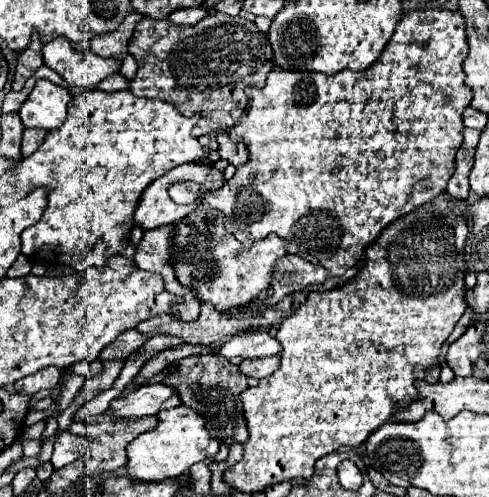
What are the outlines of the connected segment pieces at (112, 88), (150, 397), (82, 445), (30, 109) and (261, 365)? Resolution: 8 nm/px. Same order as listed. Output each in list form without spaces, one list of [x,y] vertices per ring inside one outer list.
[[[116,72],[116,76],[108,76],[108,80],[102,80],[98,84],[98,90],[104,90],[104,92],[118,92],[124,88],[128,88],[128,80],[120,72]]]
[[[152,384],[138,388],[126,398],[112,400],[110,412],[122,418],[144,418],[180,404],[182,404],[180,394],[174,388],[170,388],[168,384]]]
[[[60,432],[58,440],[54,444],[54,452],[52,452],[52,466],[64,468],[68,464],[72,464],[74,460],[82,458],[84,454],[88,454],[88,438],[86,436],[76,436],[72,432]]]
[[[38,80],[32,94],[20,108],[20,118],[26,128],[44,128],[54,130],[62,126],[66,118],[66,104],[70,92],[62,86],[56,86],[48,80]]]
[[[270,356],[270,358],[256,358],[256,360],[244,360],[240,364],[240,372],[248,378],[266,378],[272,372],[276,372],[280,366],[280,358],[278,356]]]

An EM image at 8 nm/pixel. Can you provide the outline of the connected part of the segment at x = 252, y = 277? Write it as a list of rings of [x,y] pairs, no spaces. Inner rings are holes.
[[[194,210],[178,226],[178,234],[172,238],[176,260],[172,262],[176,278],[182,286],[190,288],[202,302],[212,302],[218,310],[230,310],[232,306],[246,304],[258,298],[270,286],[272,266],[286,256],[286,240],[276,234],[254,242],[252,248],[244,248],[232,234],[224,230],[224,224],[208,220],[206,210]]]

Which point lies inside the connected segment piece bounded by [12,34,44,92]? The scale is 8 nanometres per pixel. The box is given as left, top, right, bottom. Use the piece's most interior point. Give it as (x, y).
(29, 61)

